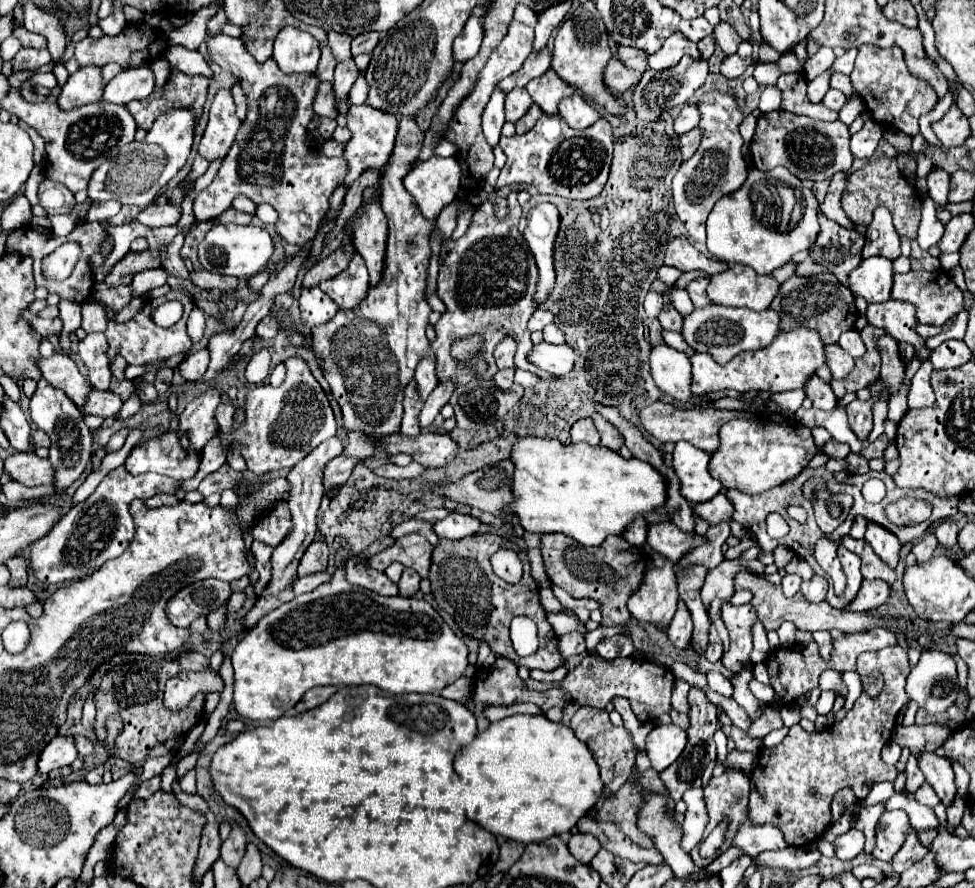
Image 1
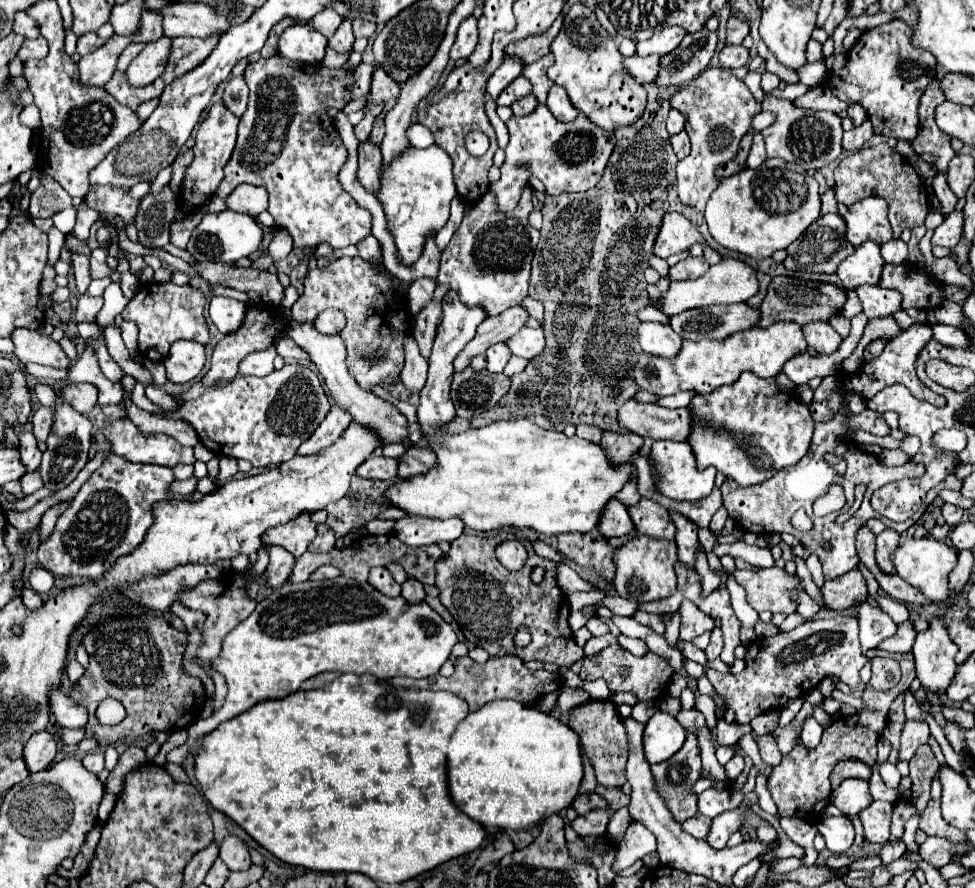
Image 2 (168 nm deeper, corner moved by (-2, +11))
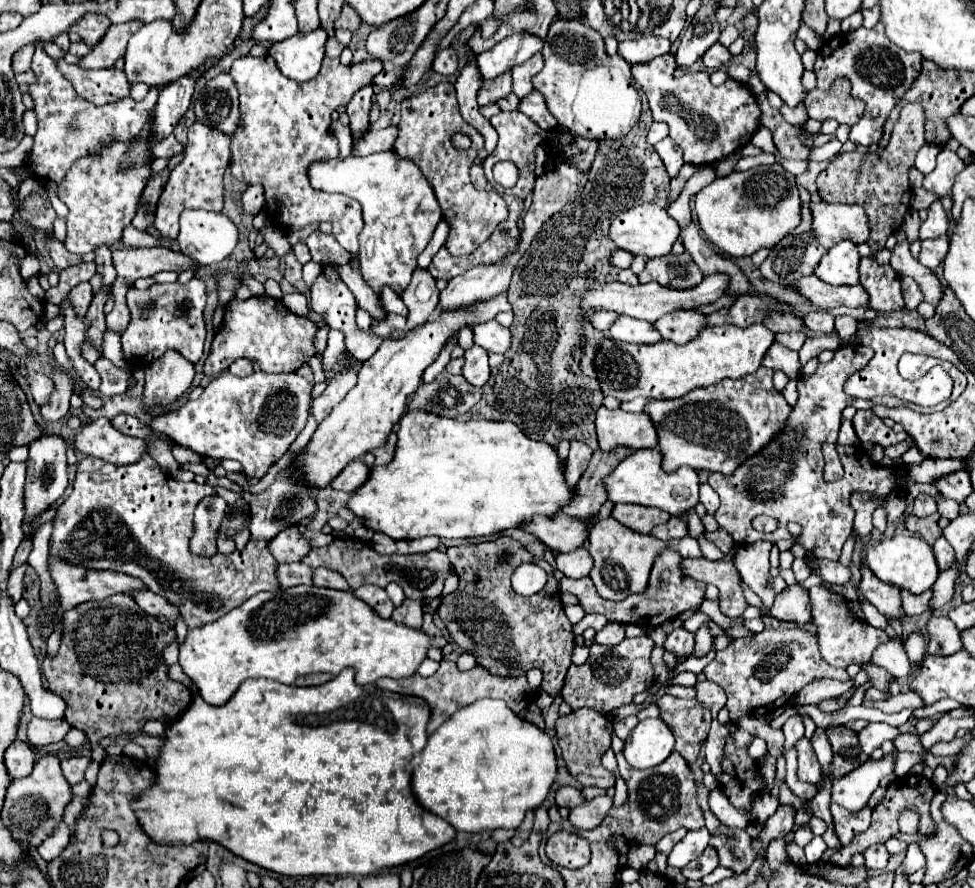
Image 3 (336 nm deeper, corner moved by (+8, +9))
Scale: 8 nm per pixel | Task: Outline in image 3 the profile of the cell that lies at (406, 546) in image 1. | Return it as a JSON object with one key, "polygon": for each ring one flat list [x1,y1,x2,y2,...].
{"polygon":[[335,538,329,546,323,548,313,548,307,558,301,560,303,564,311,566,311,568,331,568,337,570,349,584,349,590,357,590,359,586,367,584,377,584,381,588,385,588,389,582,397,582,405,596,413,598,413,600,421,600,421,598,439,598,443,592,443,580,447,578,449,570,453,568,447,554,441,550,431,550,427,554,377,554,371,546,367,548,367,544,363,540,353,538]]}

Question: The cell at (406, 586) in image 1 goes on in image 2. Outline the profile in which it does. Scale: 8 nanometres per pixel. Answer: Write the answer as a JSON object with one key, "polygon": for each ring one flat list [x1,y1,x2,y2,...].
{"polygon":[[407,580,403,584,403,592,401,596,409,602,409,604,419,604,425,600,425,590,423,590,423,584,417,582,417,580]]}

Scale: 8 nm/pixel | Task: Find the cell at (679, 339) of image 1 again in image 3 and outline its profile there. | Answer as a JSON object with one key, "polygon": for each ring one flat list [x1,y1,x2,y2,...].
{"polygon":[[603,310,603,312,591,314,591,316,589,316,589,322,591,322,597,330,605,332,605,330,611,328,611,322,615,322,615,318,619,318,619,314,611,314,609,310]]}

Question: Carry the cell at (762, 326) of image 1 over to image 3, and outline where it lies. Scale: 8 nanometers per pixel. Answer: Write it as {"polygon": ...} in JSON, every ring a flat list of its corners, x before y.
{"polygon":[[689,310,689,312,671,312,659,318,653,326,661,332,665,340,671,340,675,344,685,344,693,340,695,334,699,334,699,330,703,330,705,324,707,324,705,314]]}

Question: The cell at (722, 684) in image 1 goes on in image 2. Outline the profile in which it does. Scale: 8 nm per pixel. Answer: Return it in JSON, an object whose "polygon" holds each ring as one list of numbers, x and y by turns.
{"polygon":[[677,640,677,650,683,654,683,658,689,658,689,660,693,660,693,662,701,662,703,666,707,666,707,658,705,658,705,654,693,644,693,642,681,642,681,640]]}

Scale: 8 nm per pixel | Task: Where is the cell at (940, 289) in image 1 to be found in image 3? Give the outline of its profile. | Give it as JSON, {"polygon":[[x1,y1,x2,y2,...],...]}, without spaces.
{"polygon":[[861,258,859,274,873,310,891,312,905,307,899,274,889,264,879,266,871,258]]}

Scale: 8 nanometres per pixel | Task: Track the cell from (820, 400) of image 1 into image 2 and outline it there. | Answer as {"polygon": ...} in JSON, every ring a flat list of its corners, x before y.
{"polygon":[[863,312,857,314,851,320,851,332,849,332,849,336,843,338,841,346,833,354,815,354,815,356,811,356,807,352,801,352,801,354,797,354,797,356,793,356,791,360,785,362,783,372,797,386,809,382,815,376,825,378,829,374,837,374,839,368,841,368,841,362,857,348,865,324,867,324,867,316]]}

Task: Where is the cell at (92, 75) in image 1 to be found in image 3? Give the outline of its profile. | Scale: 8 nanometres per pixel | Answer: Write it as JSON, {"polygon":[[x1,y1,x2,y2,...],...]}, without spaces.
{"polygon":[[137,20,125,22,125,24,111,24,107,34,101,38,97,46,91,48,91,52,77,62,77,66,83,66,85,70,99,70,99,68,111,68,117,58,125,54,125,46,131,34,135,34,141,28]]}

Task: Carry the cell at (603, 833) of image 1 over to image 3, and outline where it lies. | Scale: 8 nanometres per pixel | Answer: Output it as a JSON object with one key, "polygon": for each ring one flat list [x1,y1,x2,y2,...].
{"polygon":[[563,786,557,790,557,806,565,806,565,808,575,808,575,806,581,806,585,802,583,794,579,792,579,800,575,800,575,792,579,792,577,788,573,786]]}

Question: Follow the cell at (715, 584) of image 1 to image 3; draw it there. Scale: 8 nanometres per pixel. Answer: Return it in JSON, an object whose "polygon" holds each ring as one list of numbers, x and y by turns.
{"polygon":[[639,636,639,638,625,638,619,646,601,646,601,644,591,644,591,656,587,658,585,664,577,666,571,664,565,686,561,690,563,700,573,708,593,708,601,714,609,714,613,708,619,708,621,704,629,704,635,694,645,692,653,686,655,682,655,668,651,664,651,650,653,650,653,640,649,636]]}

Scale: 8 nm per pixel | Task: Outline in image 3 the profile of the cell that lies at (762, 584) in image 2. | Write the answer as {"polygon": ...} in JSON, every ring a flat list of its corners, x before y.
{"polygon":[[697,558,697,560,683,560,681,566,687,576,703,580,707,584,715,584,719,588,719,604,723,614,733,618,743,616,747,608,747,600,741,586,743,580,731,560,711,562,707,558]]}

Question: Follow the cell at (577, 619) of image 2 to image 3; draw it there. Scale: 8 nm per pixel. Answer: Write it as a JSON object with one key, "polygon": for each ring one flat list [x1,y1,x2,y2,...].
{"polygon":[[665,550,661,552,657,558,655,558,655,564,653,564,653,572,651,572,651,580,649,580,649,586,643,594,631,594,627,596,623,602,613,602,613,600,603,600,597,590,595,590,595,584,591,582,589,576,585,578,579,578,579,580,573,580,573,578,561,578,559,580,559,588,561,592,571,592,577,596,579,600,579,606,585,610,585,614,603,614,609,622,621,622,621,624,639,624,639,626,659,626,663,624,665,620,671,620,671,618,677,618,679,614,683,614,685,610,691,610,691,608,699,608,705,600,705,582,699,582,699,588,695,578,687,578,681,570,679,570,679,562,683,558,673,552,673,550]]}

